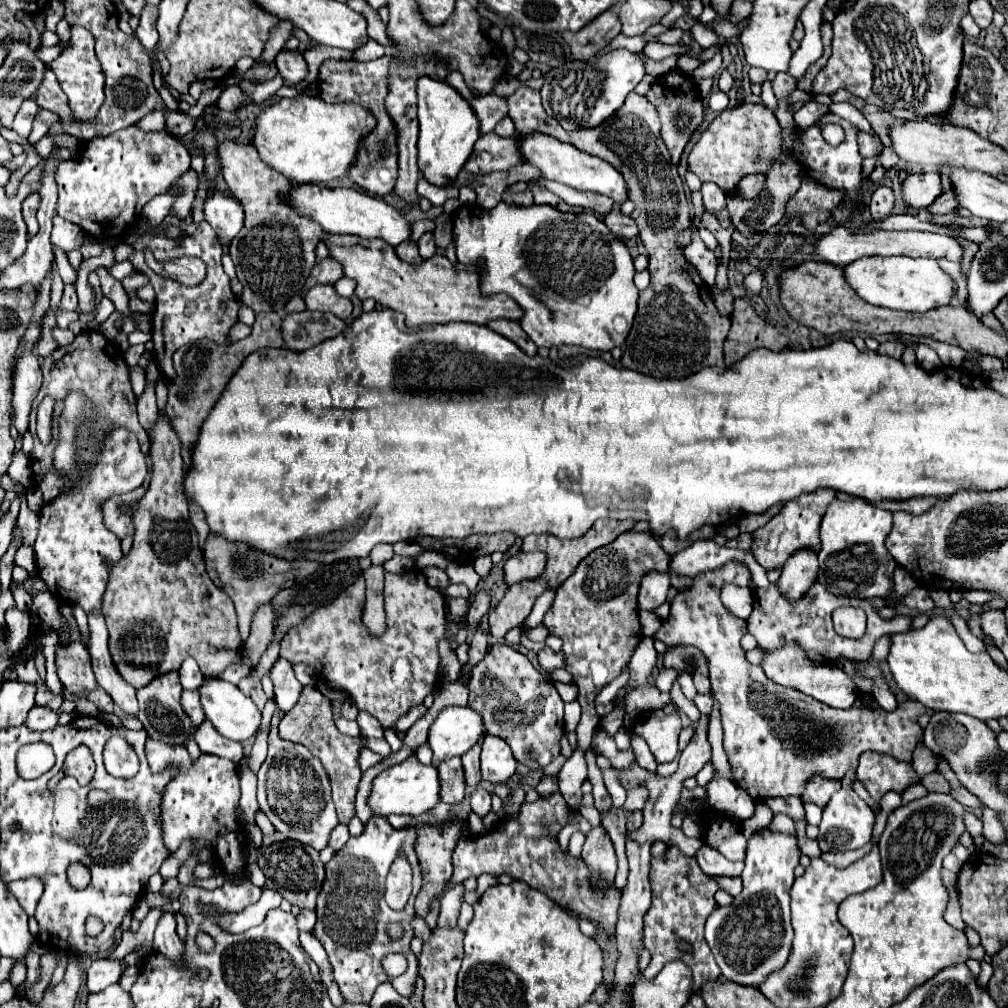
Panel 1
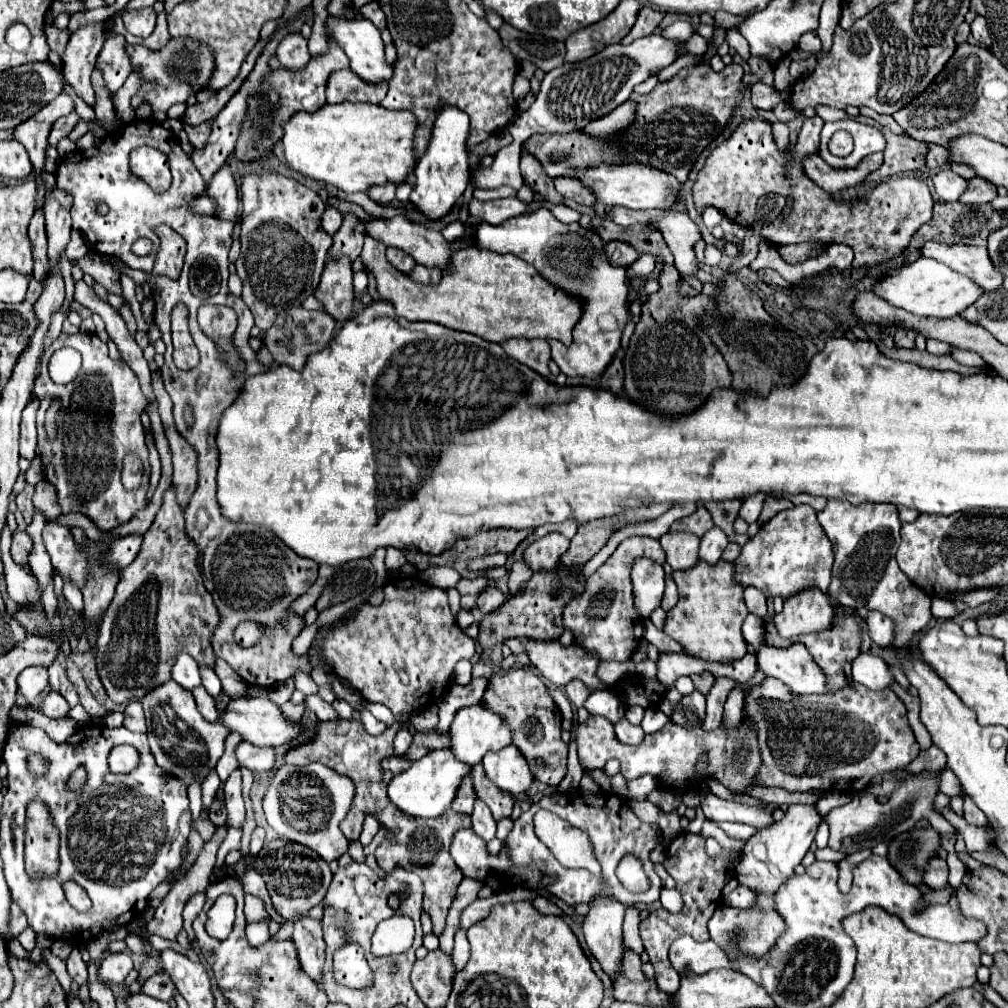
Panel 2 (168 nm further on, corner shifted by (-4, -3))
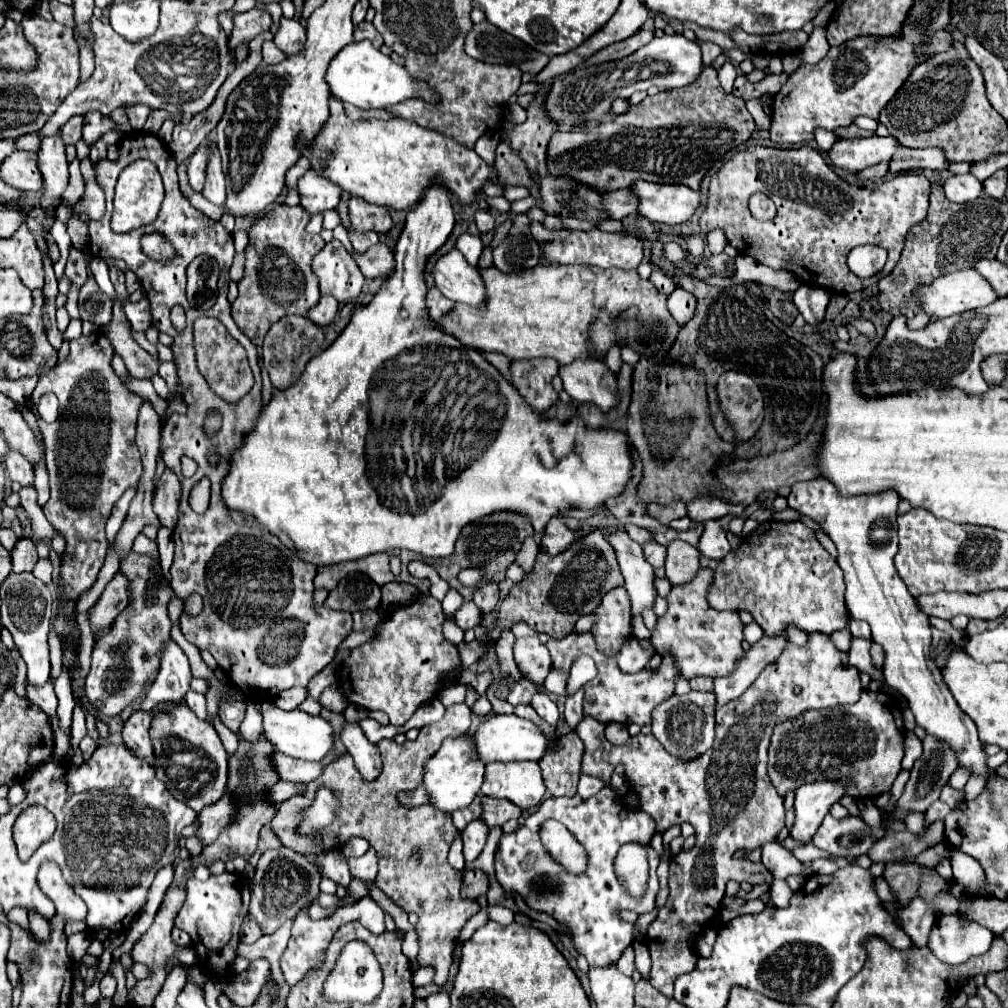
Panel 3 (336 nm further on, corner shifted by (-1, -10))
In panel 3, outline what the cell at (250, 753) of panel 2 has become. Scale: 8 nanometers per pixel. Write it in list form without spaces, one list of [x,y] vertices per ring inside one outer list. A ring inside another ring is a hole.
[[[275,754],[273,756],[275,768],[281,776],[281,780],[291,780],[291,782],[303,782],[309,784],[323,772],[321,762],[305,762],[305,760],[295,760],[285,754]]]

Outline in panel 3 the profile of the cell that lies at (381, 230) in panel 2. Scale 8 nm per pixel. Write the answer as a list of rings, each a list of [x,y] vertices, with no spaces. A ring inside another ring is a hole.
[[[451,250],[437,260],[433,278],[441,294],[445,294],[453,302],[479,308],[487,300],[485,284],[479,270],[473,268],[459,250]]]

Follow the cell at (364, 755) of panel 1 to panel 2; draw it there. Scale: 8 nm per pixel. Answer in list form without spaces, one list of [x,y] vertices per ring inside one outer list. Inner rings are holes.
[[[394,756],[386,758],[381,762],[382,769],[390,770],[393,774],[393,777],[408,769],[408,767],[410,767],[411,764],[412,763],[407,759]]]

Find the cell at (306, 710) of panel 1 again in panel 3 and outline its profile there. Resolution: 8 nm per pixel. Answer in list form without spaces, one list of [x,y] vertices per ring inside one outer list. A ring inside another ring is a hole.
[[[453,704],[445,710],[445,716],[439,722],[427,724],[419,730],[415,742],[397,744],[395,740],[381,740],[379,750],[383,758],[383,772],[373,782],[363,782],[359,772],[353,766],[353,758],[349,754],[325,766],[323,776],[315,782],[307,784],[305,796],[293,796],[281,804],[281,810],[271,820],[271,828],[279,838],[281,846],[291,848],[303,856],[317,854],[317,846],[313,838],[303,836],[299,832],[299,824],[303,820],[305,808],[313,804],[315,790],[325,786],[339,798],[339,808],[333,824],[319,830],[321,842],[325,850],[341,848],[351,836],[359,836],[371,842],[379,858],[379,874],[375,884],[401,908],[413,910],[419,914],[419,922],[415,926],[419,938],[419,966],[429,966],[435,970],[433,982],[443,986],[447,982],[451,954],[455,946],[455,938],[459,936],[465,922],[475,916],[481,908],[477,900],[461,898],[461,872],[451,868],[447,862],[447,850],[451,840],[459,834],[453,826],[451,816],[437,812],[437,808],[409,808],[399,802],[399,792],[413,792],[421,786],[421,776],[425,772],[425,760],[437,752],[441,742],[449,736],[457,738],[467,734],[471,724],[471,710],[467,704]]]

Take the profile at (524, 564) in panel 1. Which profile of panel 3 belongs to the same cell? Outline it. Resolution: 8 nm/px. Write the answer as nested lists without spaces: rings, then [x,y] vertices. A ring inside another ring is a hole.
[[[557,516],[555,520],[549,520],[549,526],[545,528],[541,548],[547,554],[559,554],[563,552],[575,538],[575,532],[567,526],[567,520],[563,516]]]

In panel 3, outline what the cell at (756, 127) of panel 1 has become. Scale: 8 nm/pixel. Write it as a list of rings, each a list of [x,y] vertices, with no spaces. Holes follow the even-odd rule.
[[[753,144],[747,150],[737,152],[711,178],[709,200],[707,200],[699,226],[703,234],[715,228],[723,230],[727,242],[741,256],[749,256],[755,262],[769,266],[773,270],[787,270],[795,274],[797,280],[803,284],[813,284],[833,294],[851,294],[851,292],[859,292],[859,290],[865,290],[877,284],[879,278],[887,276],[895,268],[895,264],[901,258],[901,250],[905,246],[905,234],[909,232],[911,226],[925,220],[925,214],[929,208],[929,186],[931,184],[925,178],[925,174],[915,174],[915,172],[899,174],[893,180],[887,180],[881,184],[857,186],[857,184],[849,184],[843,178],[839,178],[815,148],[801,146],[797,150],[779,150],[779,148],[765,148],[765,146]],[[755,192],[763,192],[775,202],[777,216],[771,222],[757,222],[751,216],[749,198]],[[859,244],[875,244],[887,250],[889,258],[887,258],[885,268],[879,274],[871,278],[857,278],[849,270],[847,254]]]

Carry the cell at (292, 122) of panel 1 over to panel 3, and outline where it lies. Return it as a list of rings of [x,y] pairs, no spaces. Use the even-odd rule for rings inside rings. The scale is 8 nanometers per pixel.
[[[329,98],[331,100],[331,116],[329,120],[323,124],[321,132],[317,134],[317,138],[313,140],[313,148],[305,148],[301,154],[311,158],[311,166],[319,166],[317,162],[321,160],[329,160],[325,168],[325,176],[335,182],[337,186],[341,186],[345,192],[349,194],[357,194],[359,198],[367,200],[369,204],[377,204],[377,206],[385,206],[389,210],[409,210],[413,208],[421,198],[423,192],[433,184],[441,184],[443,188],[447,188],[459,202],[463,204],[473,204],[475,196],[483,190],[483,186],[487,182],[497,184],[497,168],[493,164],[487,164],[485,160],[481,160],[475,150],[465,148],[463,144],[457,144],[453,138],[445,138],[439,132],[433,132],[429,128],[419,126],[417,122],[411,120],[403,120],[403,118],[393,118],[389,122],[385,120],[349,120],[343,112],[343,102],[337,98]],[[479,170],[479,180],[471,180]]]

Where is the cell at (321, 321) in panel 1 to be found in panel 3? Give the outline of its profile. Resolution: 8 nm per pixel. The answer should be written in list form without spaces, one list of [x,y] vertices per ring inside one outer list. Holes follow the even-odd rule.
[[[287,316],[279,322],[275,322],[263,342],[263,364],[269,372],[271,384],[275,390],[283,390],[289,388],[291,384],[295,384],[301,376],[301,372],[305,370],[307,362],[319,354],[319,346],[323,342],[323,332],[319,330],[317,324],[313,324],[309,318],[303,316]]]

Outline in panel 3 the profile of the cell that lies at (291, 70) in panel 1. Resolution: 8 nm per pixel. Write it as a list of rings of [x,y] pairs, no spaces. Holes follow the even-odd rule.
[[[281,16],[279,30],[275,34],[275,44],[287,56],[301,52],[303,50],[303,44],[305,44],[305,28],[301,26],[301,22],[297,22],[295,18]]]

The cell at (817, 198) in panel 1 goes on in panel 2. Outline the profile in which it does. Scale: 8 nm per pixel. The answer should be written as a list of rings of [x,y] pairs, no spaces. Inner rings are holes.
[[[888,131],[886,133],[886,159],[882,163],[880,169],[872,171],[868,177],[866,177],[866,183],[880,183],[892,175],[898,175],[900,171],[918,171],[924,167],[924,159],[922,159],[922,153],[926,151],[926,147],[914,139],[908,139],[908,137],[896,137]]]

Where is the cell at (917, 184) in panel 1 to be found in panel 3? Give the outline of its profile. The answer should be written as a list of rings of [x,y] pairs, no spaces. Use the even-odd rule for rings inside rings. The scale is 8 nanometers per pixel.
[[[963,174],[963,176],[951,176],[945,184],[945,196],[951,202],[971,202],[981,196],[983,188],[981,182],[973,174]]]

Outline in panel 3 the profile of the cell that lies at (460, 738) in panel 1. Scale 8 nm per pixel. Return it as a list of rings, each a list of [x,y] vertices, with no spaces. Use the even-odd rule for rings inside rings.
[[[489,714],[481,720],[479,730],[473,736],[475,740],[475,750],[479,760],[483,760],[485,764],[489,762],[511,762],[511,760],[541,760],[545,756],[547,750],[553,750],[557,740],[549,740],[539,726],[535,726],[531,720],[519,718],[515,714]]]

